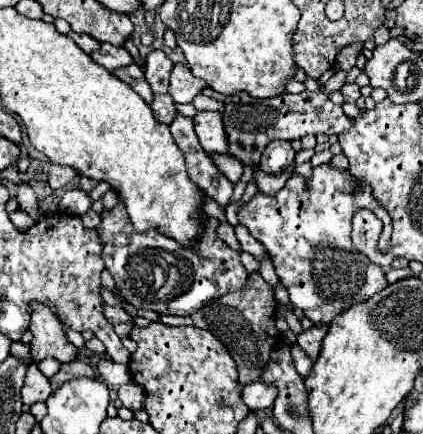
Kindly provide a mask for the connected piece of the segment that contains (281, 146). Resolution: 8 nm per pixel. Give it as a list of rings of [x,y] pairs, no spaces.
[[[271,141],[261,155],[259,167],[269,175],[283,173],[295,159],[295,151],[291,149],[289,141]]]

